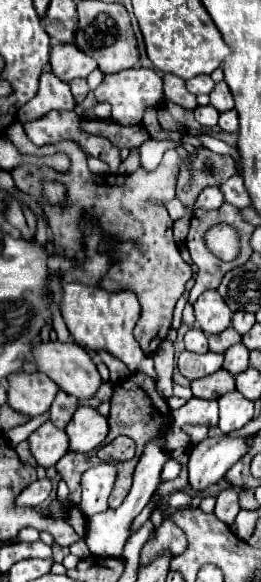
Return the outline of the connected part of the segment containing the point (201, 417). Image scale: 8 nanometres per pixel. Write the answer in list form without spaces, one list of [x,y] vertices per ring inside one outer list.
[[[192,397],[184,407],[172,411],[172,427],[180,429],[186,423],[216,427],[218,425],[218,403],[214,399]]]

